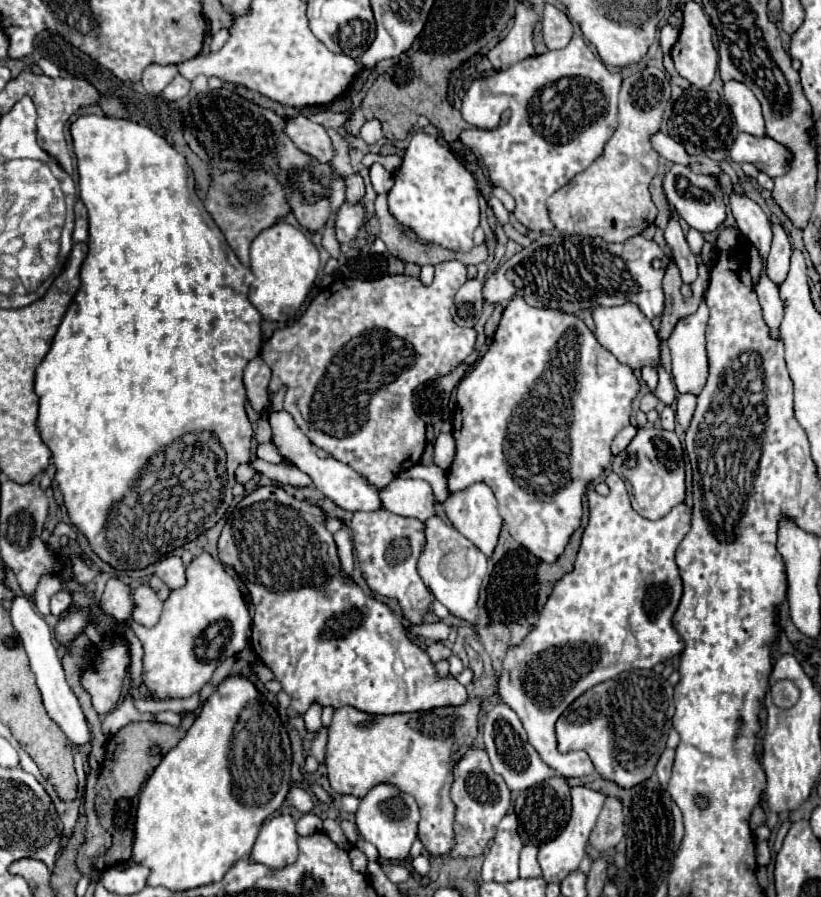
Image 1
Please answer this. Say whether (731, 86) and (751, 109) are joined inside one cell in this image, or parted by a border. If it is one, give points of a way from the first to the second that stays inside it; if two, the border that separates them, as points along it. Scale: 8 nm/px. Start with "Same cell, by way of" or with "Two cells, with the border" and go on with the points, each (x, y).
Same cell, by way of (740, 99)

